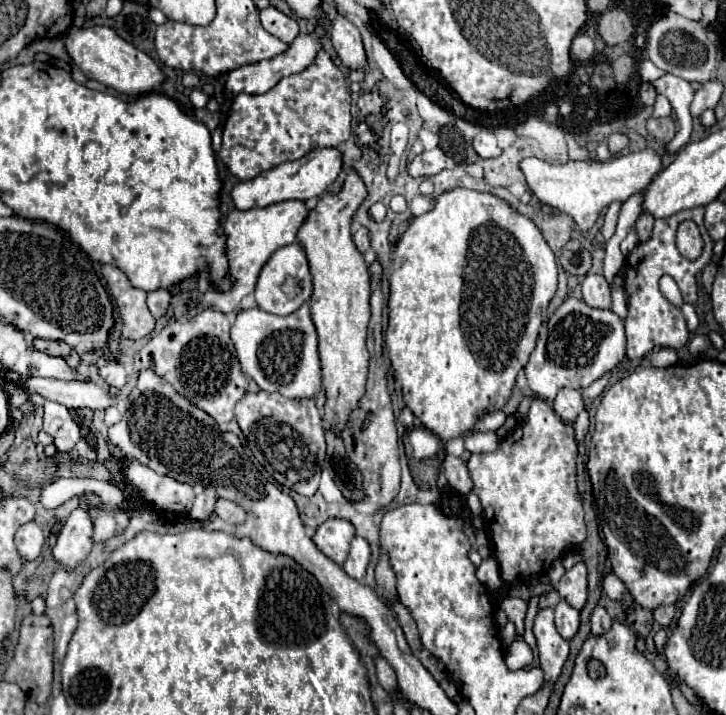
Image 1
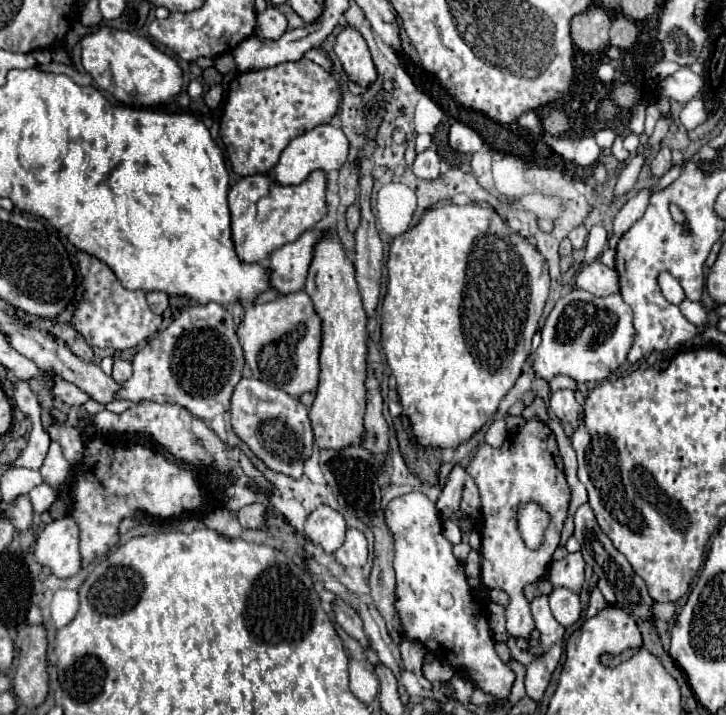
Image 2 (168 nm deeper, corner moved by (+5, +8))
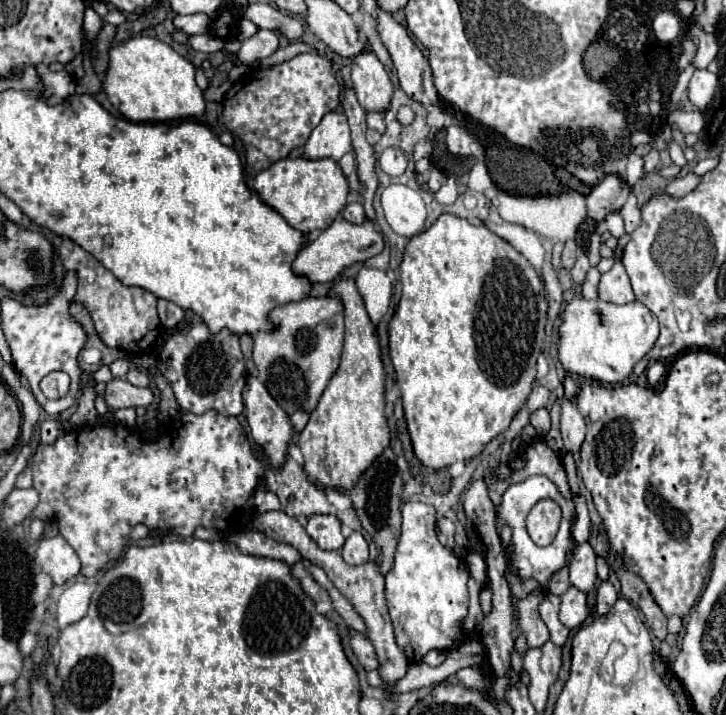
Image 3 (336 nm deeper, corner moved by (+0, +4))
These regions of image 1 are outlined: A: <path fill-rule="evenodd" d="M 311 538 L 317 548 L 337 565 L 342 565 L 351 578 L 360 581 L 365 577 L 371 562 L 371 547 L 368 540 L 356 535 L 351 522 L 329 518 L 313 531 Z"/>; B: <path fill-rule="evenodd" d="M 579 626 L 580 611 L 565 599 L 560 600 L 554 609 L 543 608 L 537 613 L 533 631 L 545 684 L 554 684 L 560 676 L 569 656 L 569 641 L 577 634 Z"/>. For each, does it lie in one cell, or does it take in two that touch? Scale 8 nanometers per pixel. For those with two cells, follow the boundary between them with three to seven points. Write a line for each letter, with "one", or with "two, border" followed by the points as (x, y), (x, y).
A: two, border (355, 534), (349, 544), (348, 553), (342, 565)
B: two, border (554, 609), (553, 621), (556, 630), (568, 641)

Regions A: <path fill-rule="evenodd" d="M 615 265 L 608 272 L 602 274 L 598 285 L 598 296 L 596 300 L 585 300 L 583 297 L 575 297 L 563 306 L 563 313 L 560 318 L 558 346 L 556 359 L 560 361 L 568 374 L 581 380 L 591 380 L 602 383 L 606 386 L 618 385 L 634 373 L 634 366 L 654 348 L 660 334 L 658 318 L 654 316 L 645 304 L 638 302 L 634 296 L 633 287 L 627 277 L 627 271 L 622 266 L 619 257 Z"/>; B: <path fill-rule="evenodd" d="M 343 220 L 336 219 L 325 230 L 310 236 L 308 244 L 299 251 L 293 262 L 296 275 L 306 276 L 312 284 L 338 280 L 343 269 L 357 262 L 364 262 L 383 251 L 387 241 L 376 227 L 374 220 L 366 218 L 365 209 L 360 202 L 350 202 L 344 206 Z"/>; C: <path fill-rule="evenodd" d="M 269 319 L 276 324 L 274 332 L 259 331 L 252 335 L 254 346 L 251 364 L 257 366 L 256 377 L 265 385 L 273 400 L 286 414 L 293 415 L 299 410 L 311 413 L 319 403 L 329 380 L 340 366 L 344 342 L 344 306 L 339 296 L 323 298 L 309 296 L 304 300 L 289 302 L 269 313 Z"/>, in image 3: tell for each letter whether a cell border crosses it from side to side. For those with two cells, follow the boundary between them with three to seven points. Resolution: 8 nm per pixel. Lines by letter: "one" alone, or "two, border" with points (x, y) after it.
A: two, border (599, 299), (620, 304), (636, 299)
B: two, border (366, 218), (361, 223), (353, 223), (343, 219)
C: one

